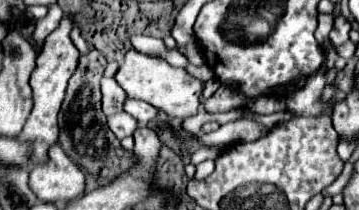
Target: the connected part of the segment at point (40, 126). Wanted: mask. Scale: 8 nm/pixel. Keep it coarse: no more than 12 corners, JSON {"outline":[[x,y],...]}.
{"outline":[[64,16],[30,76],[32,112],[18,142],[32,164],[58,142],[58,112],[78,66]]}

